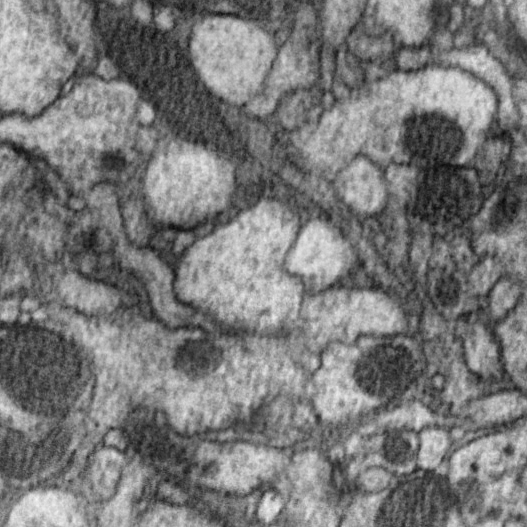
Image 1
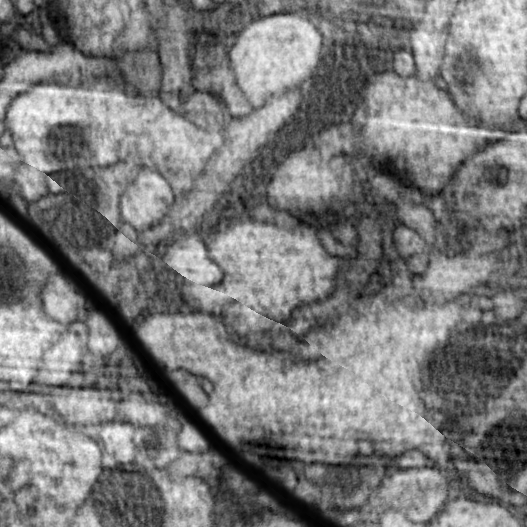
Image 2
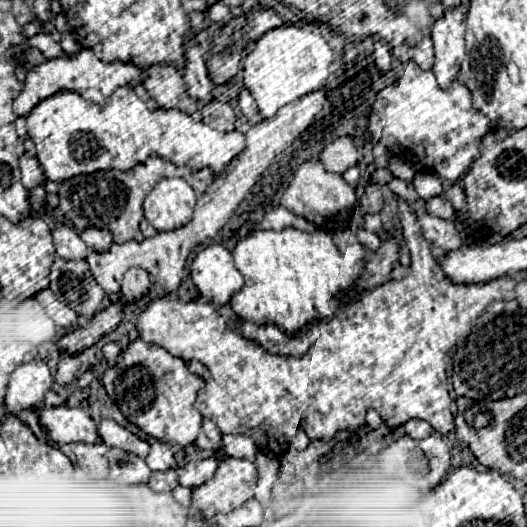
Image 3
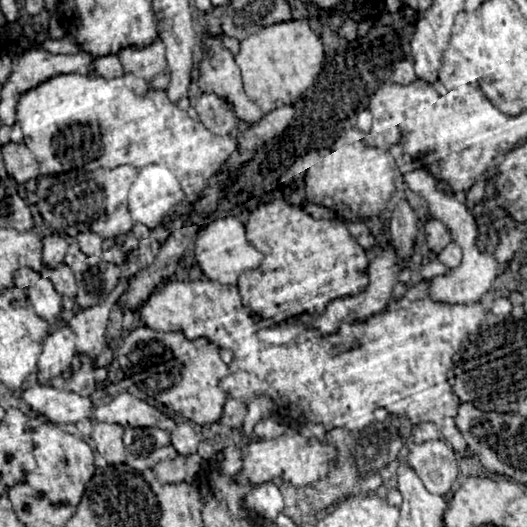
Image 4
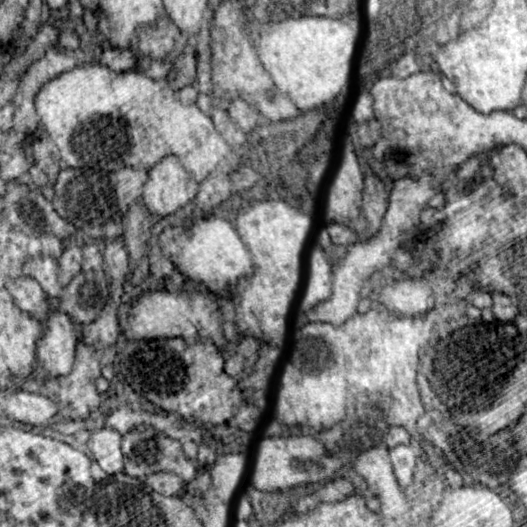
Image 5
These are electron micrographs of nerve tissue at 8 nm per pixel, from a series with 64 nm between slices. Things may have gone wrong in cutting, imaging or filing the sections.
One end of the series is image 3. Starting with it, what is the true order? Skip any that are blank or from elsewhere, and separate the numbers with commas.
3, 2, 4, 1, 5

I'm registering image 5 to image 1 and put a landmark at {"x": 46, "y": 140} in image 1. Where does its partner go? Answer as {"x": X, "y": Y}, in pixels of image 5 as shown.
{"x": 469, "y": 138}

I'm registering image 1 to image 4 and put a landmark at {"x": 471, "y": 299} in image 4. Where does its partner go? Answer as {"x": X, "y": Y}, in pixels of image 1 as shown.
{"x": 69, "y": 305}

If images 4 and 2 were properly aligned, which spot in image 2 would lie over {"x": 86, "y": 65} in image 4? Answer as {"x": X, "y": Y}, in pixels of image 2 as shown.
{"x": 78, "y": 64}

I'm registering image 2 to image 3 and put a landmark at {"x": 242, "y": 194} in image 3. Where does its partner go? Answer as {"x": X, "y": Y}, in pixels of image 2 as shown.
{"x": 222, "y": 189}

